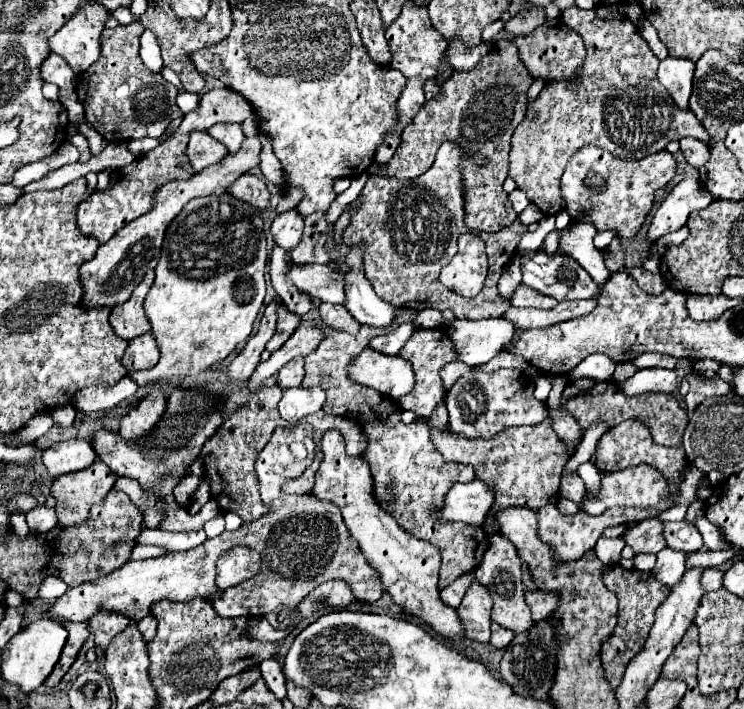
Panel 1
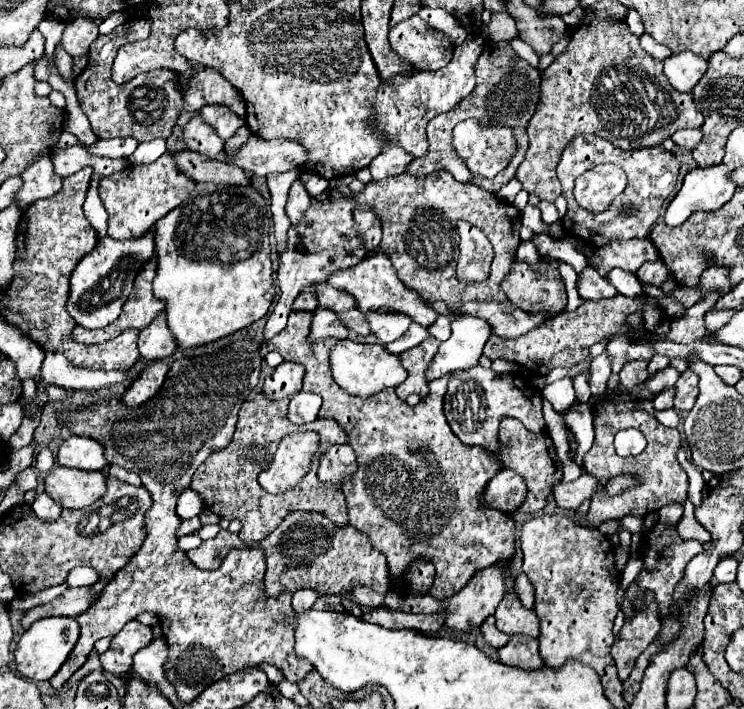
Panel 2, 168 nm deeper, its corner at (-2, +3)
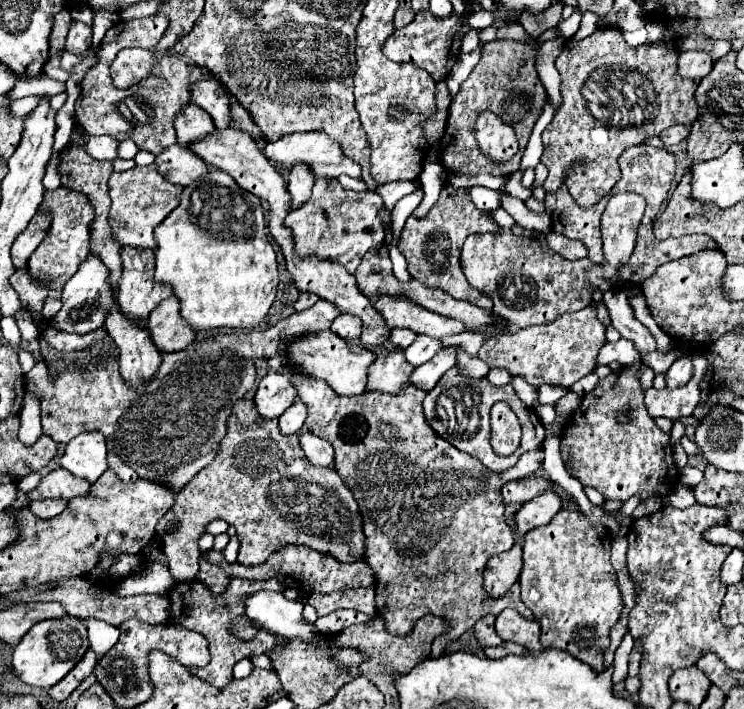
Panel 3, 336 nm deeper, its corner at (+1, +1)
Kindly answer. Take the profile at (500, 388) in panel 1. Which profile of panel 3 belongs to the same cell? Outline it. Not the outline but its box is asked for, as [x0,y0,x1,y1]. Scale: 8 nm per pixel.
[423,367,545,471]

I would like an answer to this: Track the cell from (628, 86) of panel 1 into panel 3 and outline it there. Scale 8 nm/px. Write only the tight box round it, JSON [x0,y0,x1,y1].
[541,27,699,207]

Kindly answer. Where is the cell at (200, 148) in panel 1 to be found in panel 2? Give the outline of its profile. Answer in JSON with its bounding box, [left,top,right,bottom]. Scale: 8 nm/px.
[184,115,224,159]

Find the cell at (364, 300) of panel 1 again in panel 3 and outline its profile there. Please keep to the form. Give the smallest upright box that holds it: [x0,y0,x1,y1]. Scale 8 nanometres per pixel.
[389,329,415,349]

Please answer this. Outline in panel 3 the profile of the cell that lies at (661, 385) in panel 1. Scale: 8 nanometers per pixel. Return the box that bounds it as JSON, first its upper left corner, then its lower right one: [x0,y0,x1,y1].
[665,357,693,389]

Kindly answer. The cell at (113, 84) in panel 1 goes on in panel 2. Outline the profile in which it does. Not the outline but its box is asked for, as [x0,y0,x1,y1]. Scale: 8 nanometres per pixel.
[74,17,246,141]

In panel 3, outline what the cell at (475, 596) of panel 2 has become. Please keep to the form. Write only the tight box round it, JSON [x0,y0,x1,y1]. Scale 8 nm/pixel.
[483,543,523,599]

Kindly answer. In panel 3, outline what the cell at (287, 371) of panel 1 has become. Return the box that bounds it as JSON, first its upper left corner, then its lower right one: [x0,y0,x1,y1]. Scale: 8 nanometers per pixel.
[255,373,297,419]

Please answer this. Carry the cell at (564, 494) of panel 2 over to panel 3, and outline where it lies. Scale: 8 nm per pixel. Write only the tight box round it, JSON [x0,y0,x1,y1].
[515,491,563,535]

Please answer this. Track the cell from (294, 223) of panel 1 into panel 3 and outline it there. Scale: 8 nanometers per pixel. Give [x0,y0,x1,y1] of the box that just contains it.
[287,165,313,209]

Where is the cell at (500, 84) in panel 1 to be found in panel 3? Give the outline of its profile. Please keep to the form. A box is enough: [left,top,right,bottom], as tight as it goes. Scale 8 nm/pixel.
[439,39,545,175]

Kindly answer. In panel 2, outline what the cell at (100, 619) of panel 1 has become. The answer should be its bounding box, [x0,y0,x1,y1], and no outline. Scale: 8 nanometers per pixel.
[100,621,152,681]

